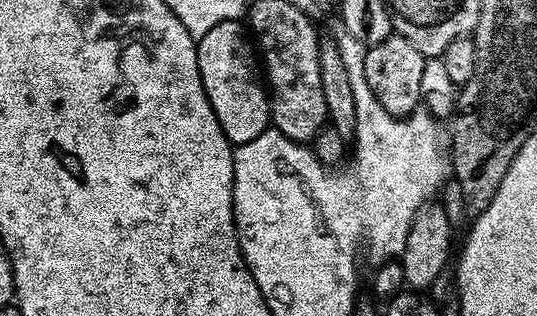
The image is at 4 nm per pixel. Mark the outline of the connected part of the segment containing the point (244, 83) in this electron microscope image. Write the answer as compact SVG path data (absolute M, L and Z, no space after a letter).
M224 20L196 41L197 61L205 93L223 134L234 146L252 145L271 124L271 100L264 85L254 79L254 62L257 60L245 47L245 38L239 27L238 21Z

